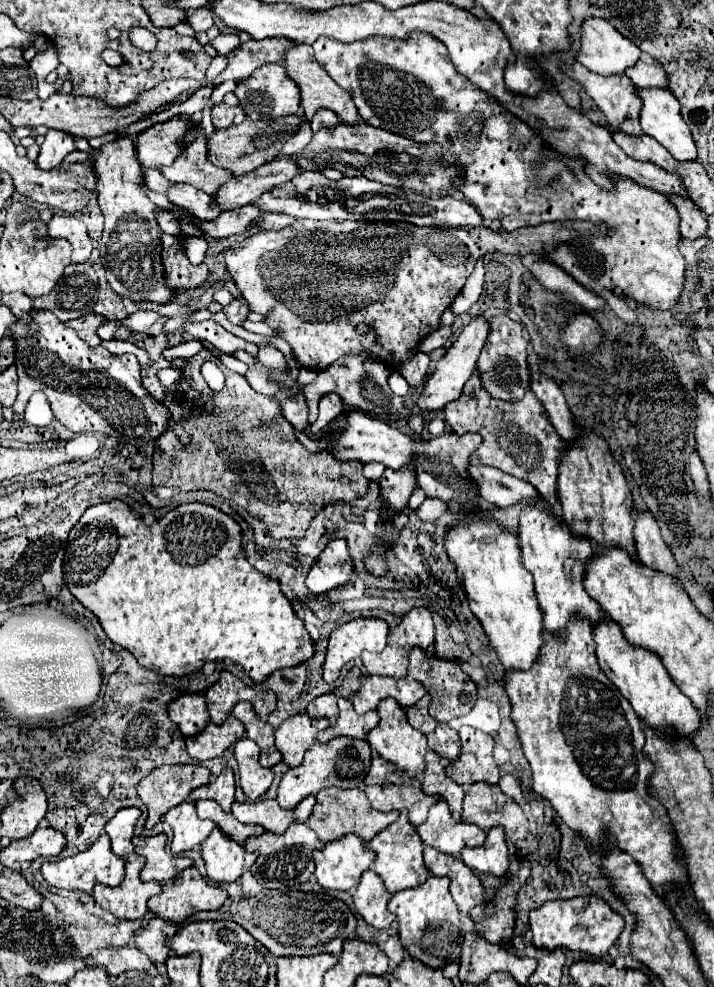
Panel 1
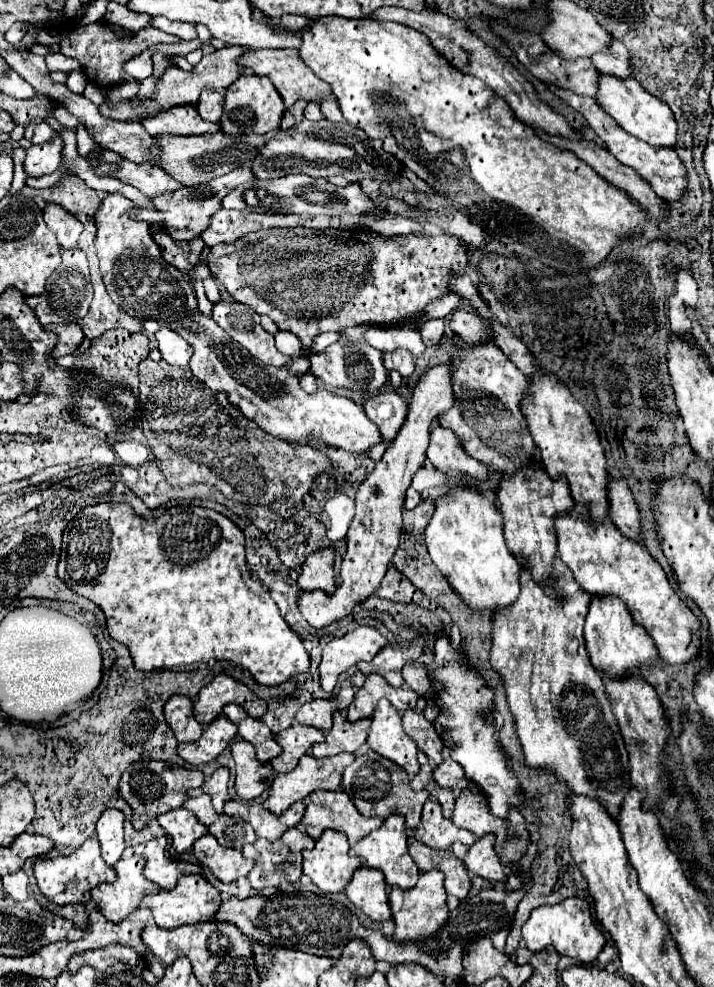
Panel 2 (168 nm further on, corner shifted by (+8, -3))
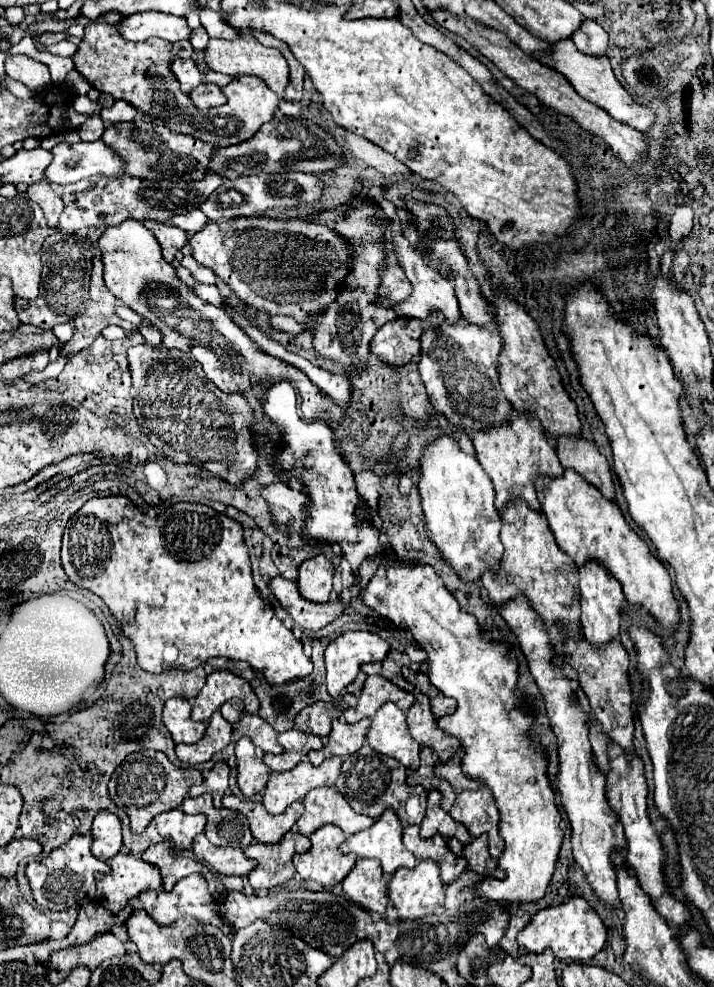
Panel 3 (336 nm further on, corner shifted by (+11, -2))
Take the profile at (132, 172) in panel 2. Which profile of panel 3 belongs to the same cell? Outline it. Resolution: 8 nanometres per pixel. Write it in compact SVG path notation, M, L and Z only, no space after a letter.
M102 139L94 143L58 143L52 147L54 161L46 169L46 179L58 185L70 185L92 175L120 177L124 175L122 157L104 145Z

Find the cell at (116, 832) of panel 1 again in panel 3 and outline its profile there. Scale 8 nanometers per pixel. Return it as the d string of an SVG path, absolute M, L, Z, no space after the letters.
M100 811L92 823L92 853L100 861L108 861L122 847L120 819L110 811Z

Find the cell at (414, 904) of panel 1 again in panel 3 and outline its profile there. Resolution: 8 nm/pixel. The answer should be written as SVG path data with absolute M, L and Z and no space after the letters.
M420 861L414 869L398 869L388 883L398 921L416 921L432 915L436 905L442 905L444 887L440 869L434 861Z

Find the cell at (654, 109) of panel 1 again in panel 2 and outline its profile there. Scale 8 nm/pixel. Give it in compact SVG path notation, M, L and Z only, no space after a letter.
M599 76L597 82L597 94L595 100L597 104L623 128L627 130L631 136L637 136L641 140L645 140L651 146L673 146L675 144L675 136L677 136L677 122L673 118L671 108L661 102L659 98L647 94L641 84L633 78L617 78L617 76Z

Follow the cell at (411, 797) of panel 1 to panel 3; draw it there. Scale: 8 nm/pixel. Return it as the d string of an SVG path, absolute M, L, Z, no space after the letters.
M364 745L356 753L352 753L352 757L344 759L342 773L336 781L336 789L346 797L346 801L356 813L378 819L386 809L394 809L404 825L418 825L424 819L426 791L420 785L410 787L406 783L404 765L400 765L392 757L384 757L382 753L376 753L370 745Z

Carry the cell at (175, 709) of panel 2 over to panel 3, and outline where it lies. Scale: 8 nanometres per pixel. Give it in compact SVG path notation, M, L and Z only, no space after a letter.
M172 697L164 705L164 725L176 743L196 743L202 739L206 725L190 719L190 703L180 697Z

